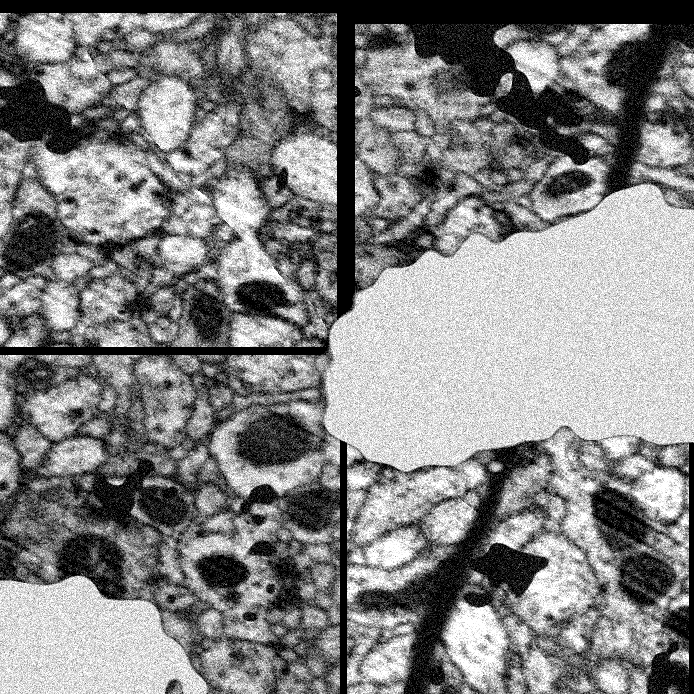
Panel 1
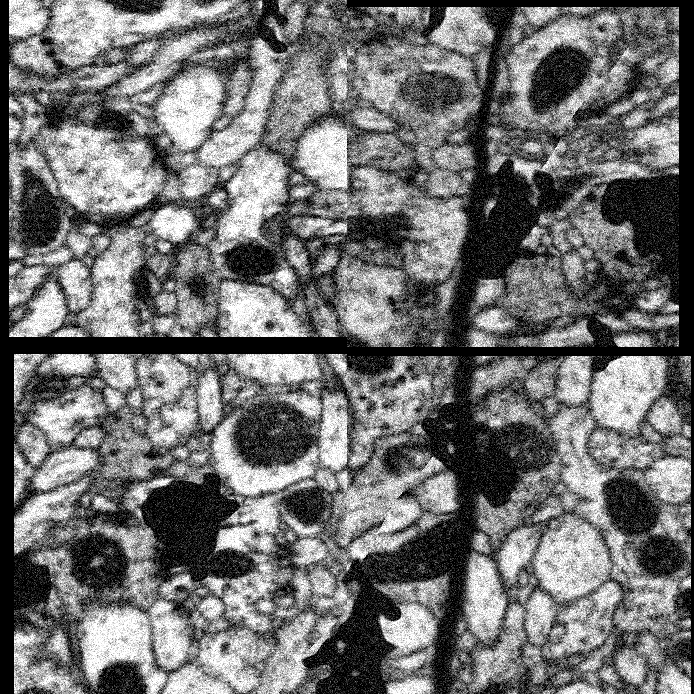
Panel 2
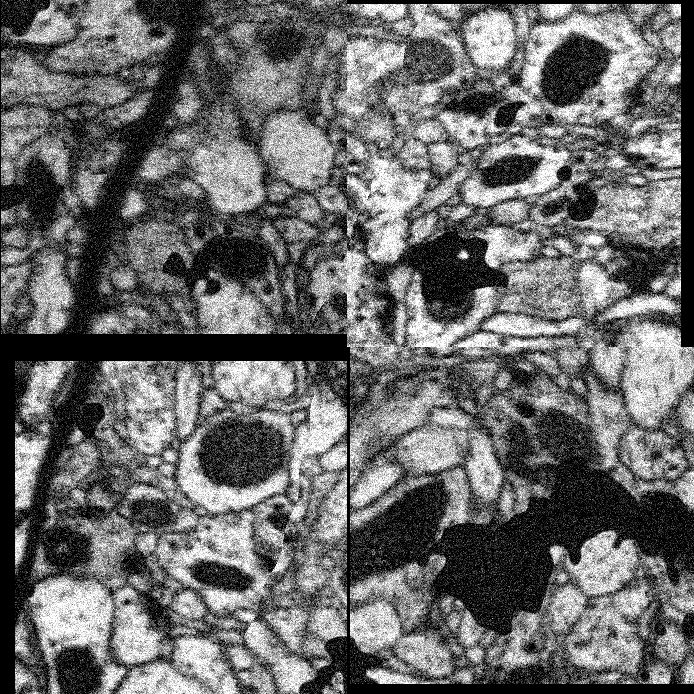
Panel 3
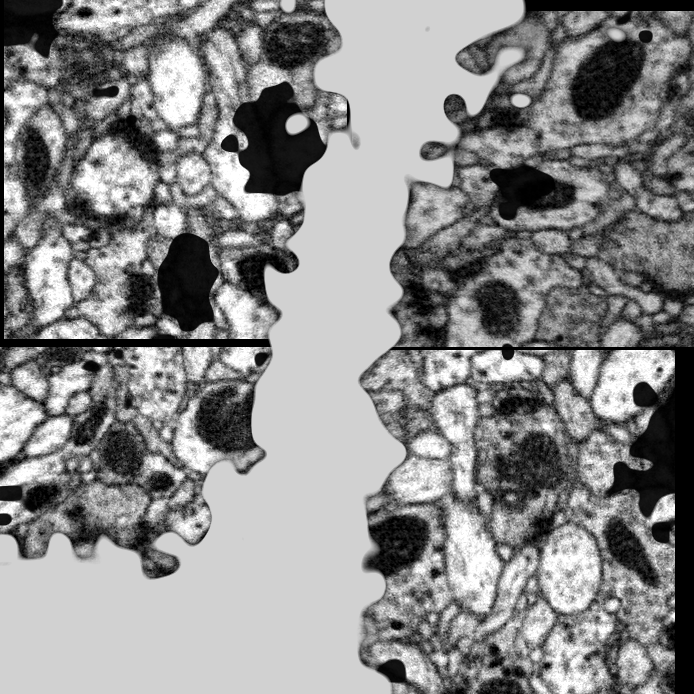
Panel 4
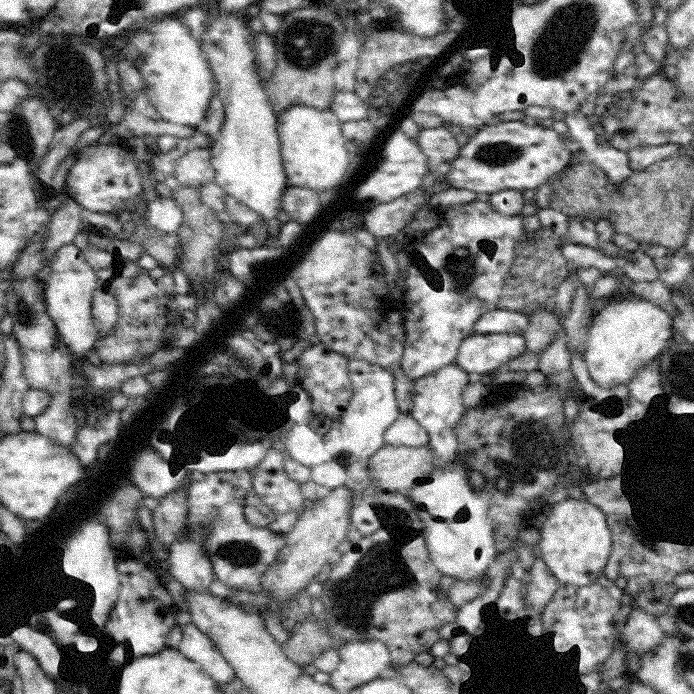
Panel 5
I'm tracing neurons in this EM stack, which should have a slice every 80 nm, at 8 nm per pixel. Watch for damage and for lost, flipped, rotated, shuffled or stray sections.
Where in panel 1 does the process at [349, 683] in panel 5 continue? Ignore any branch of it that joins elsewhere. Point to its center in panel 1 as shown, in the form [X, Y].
[401, 660]

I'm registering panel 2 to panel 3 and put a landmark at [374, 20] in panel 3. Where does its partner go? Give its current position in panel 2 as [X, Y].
[394, 24]

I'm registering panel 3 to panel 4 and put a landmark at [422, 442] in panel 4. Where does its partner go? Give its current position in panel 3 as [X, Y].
[430, 412]

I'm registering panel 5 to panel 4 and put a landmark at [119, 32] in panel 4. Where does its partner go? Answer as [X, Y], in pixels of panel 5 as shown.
[111, 35]

